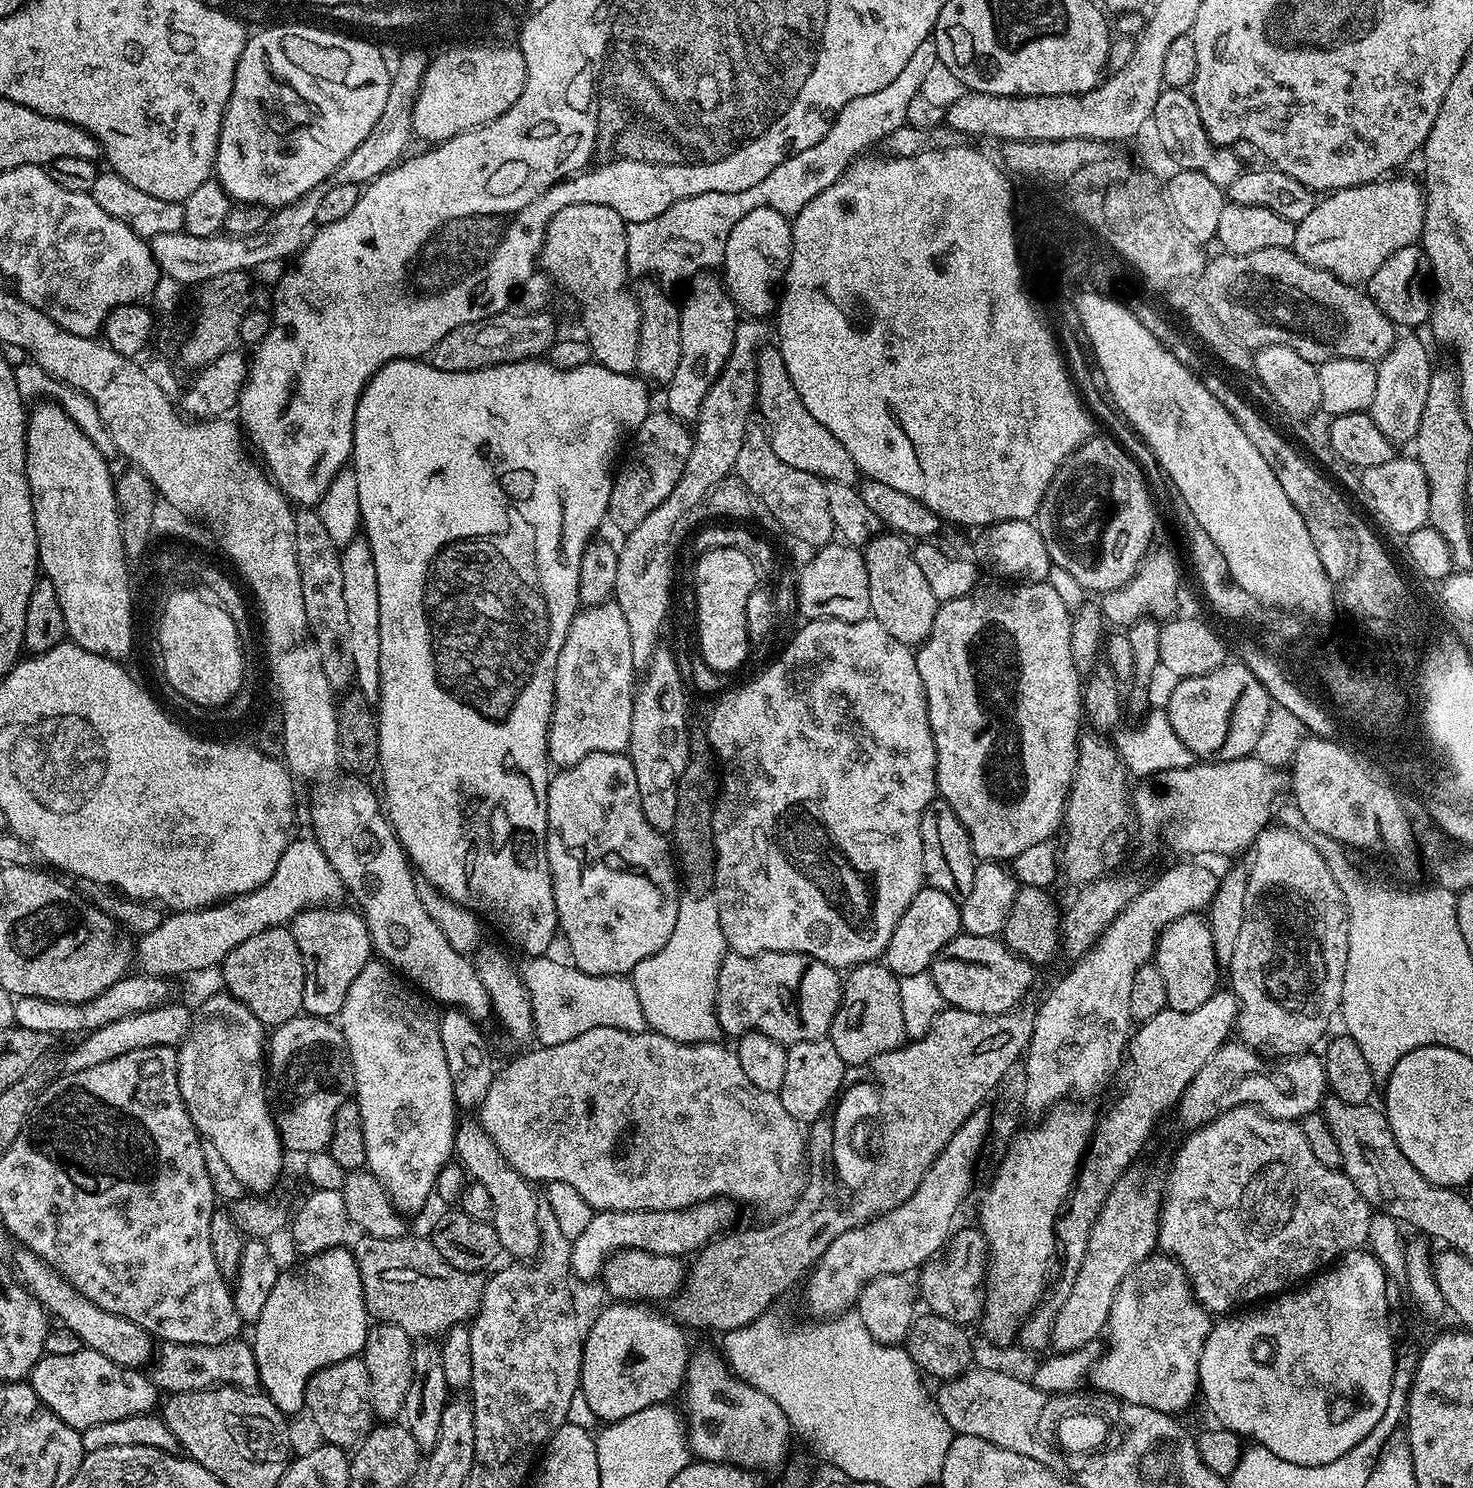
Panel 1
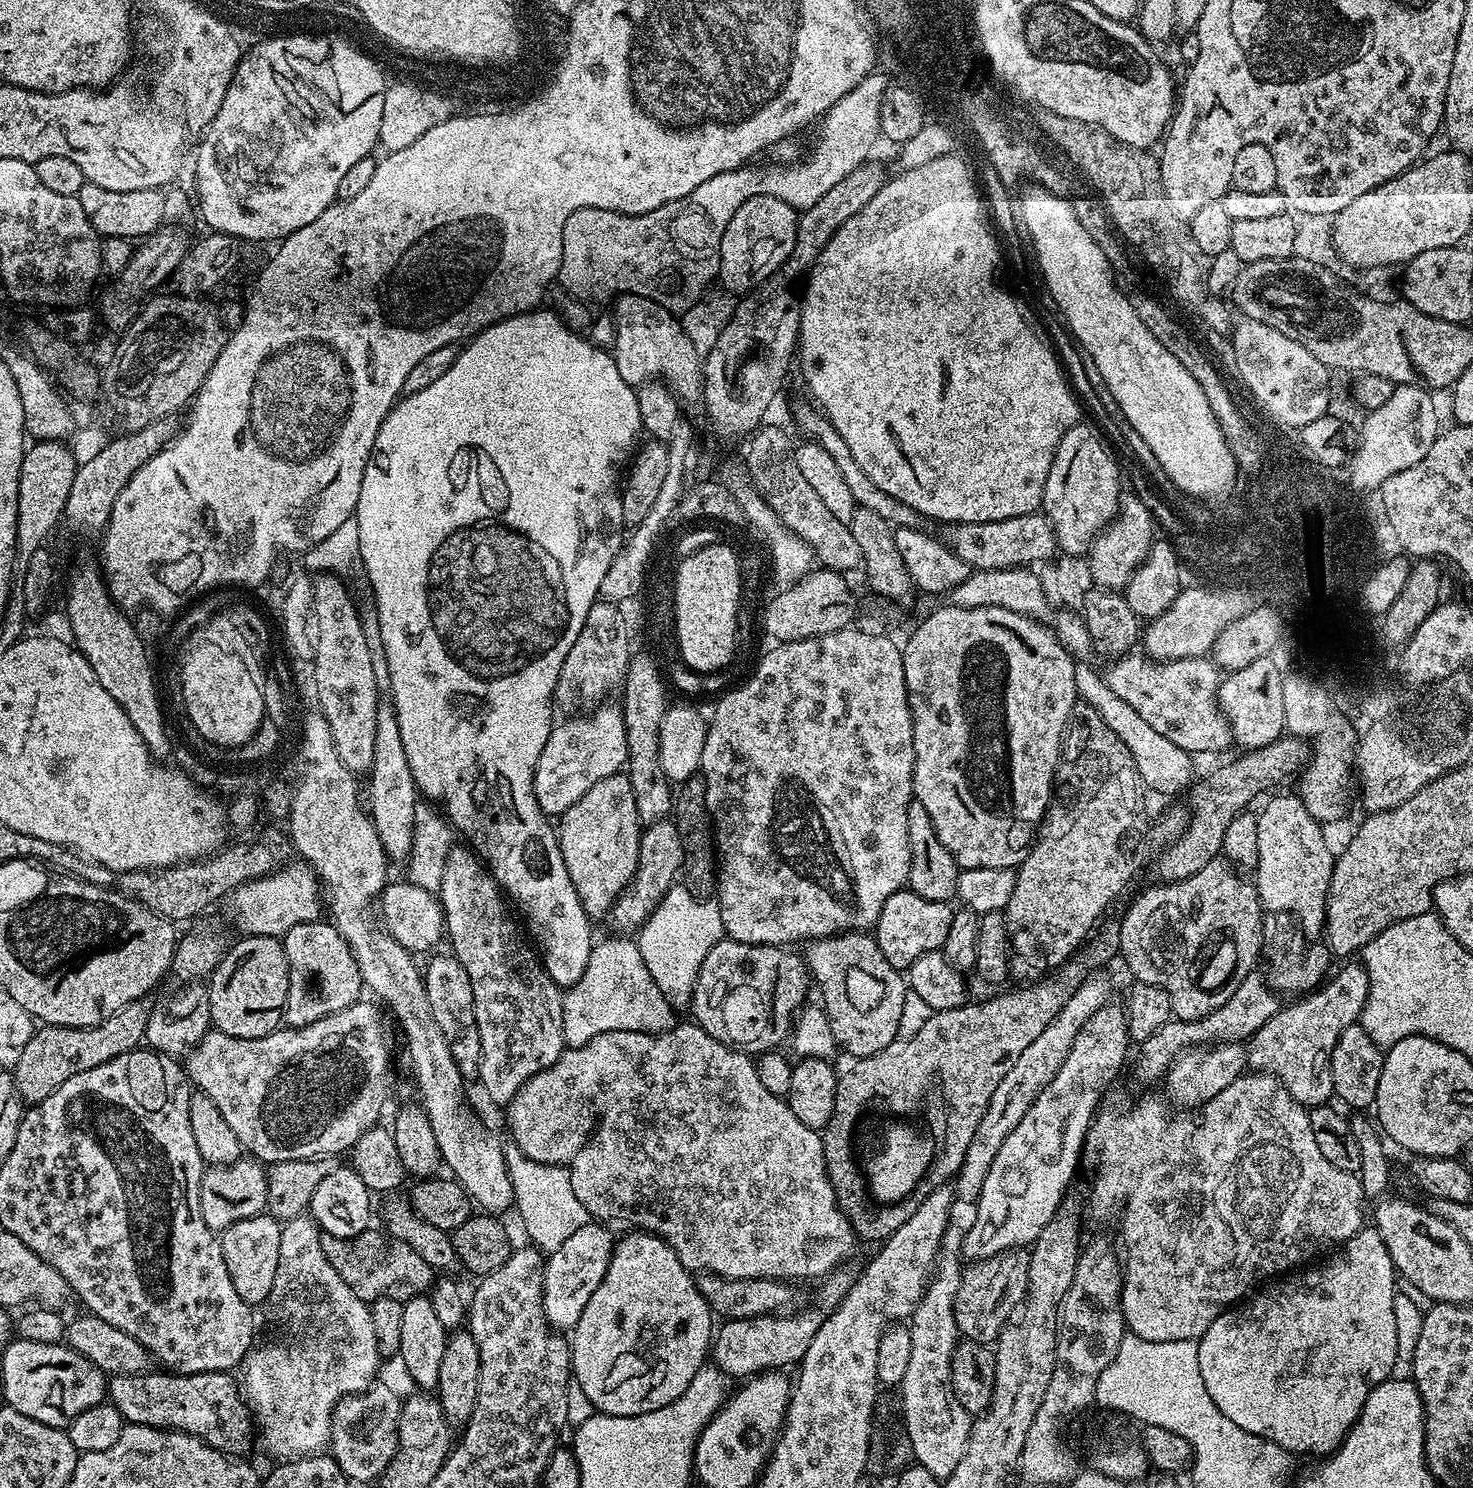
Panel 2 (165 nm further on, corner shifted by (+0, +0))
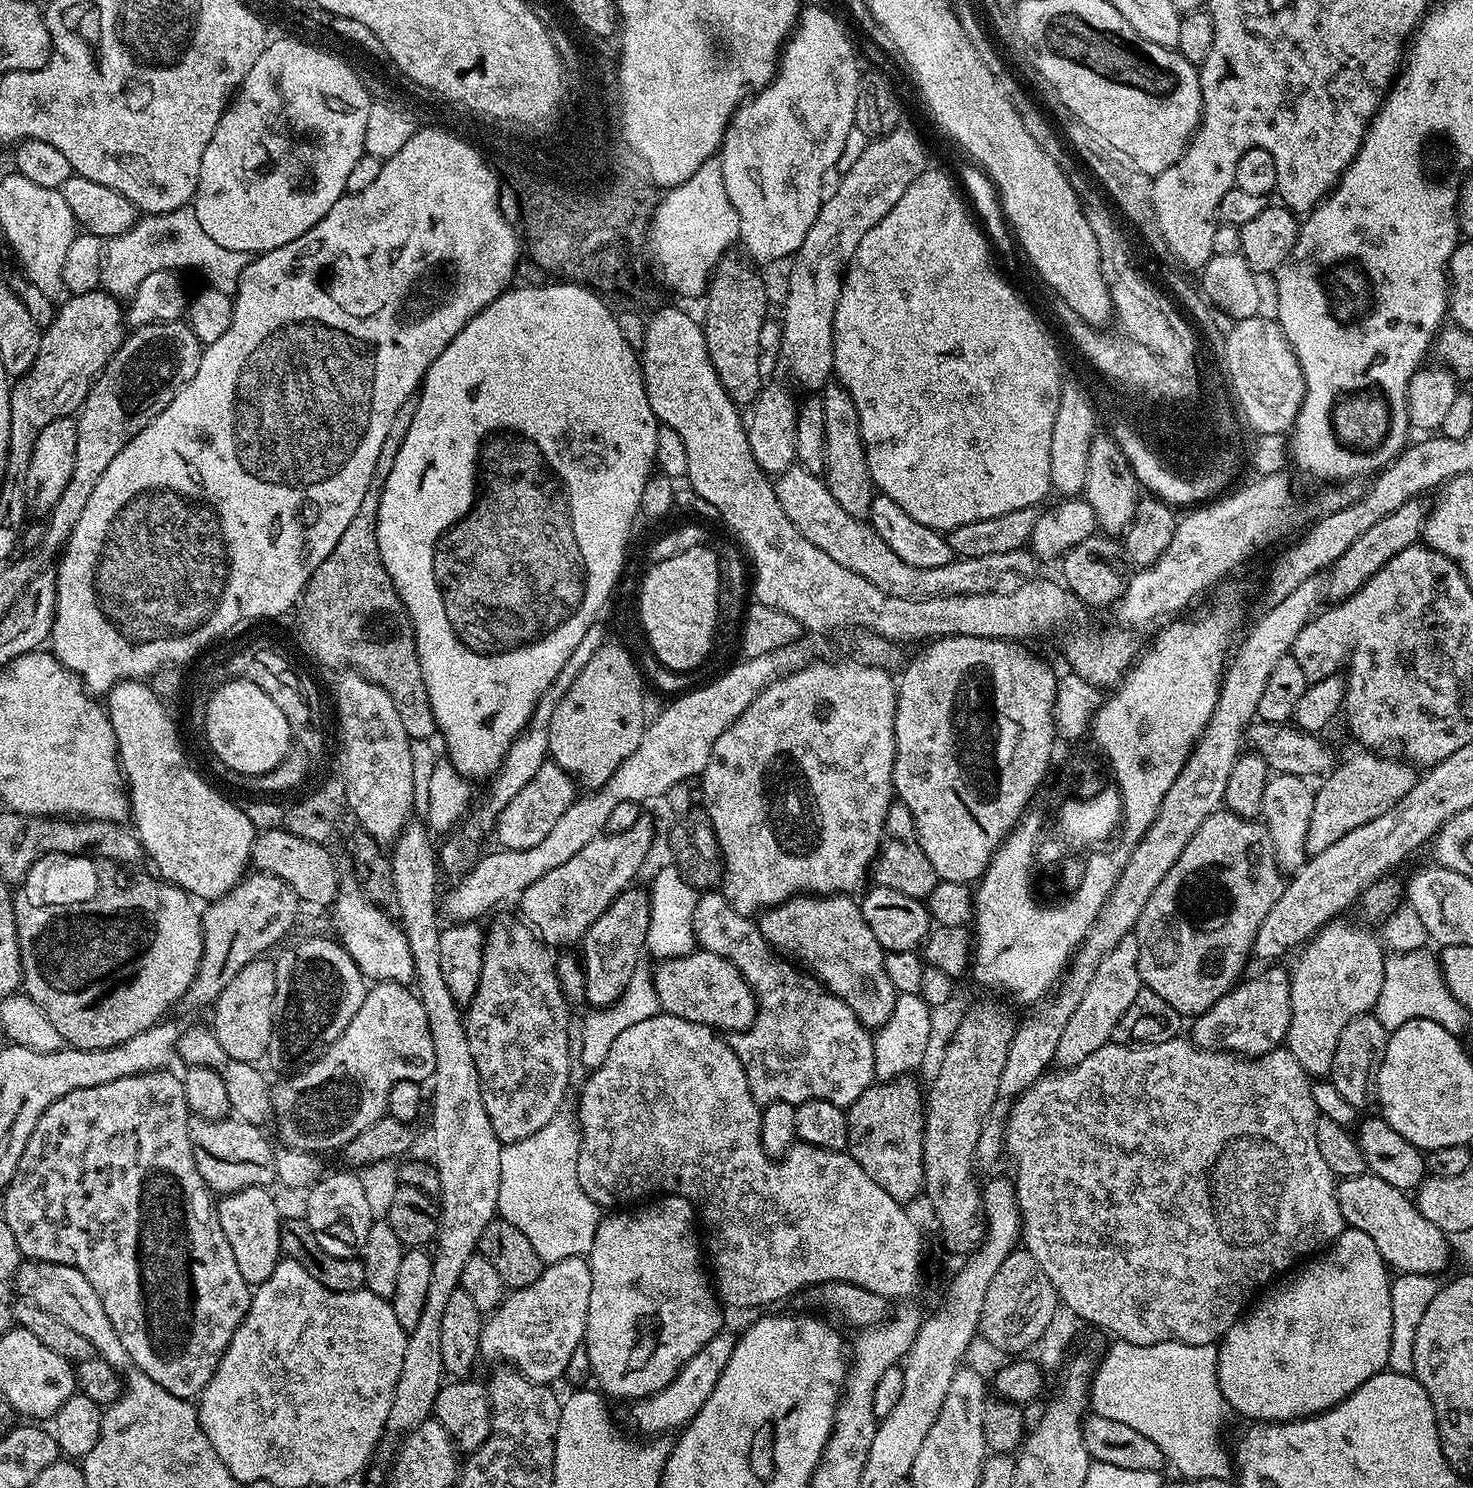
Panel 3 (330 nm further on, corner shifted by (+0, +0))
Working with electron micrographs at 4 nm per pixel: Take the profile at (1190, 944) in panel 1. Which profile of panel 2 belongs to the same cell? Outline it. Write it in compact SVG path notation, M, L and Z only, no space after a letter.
M1217 858L1212 860L1208 865L1203 866L1202 870L1198 870L1196 874L1191 874L1188 878L1182 878L1180 881L1170 881L1168 883L1156 882L1153 888L1148 888L1128 909L1124 912L1124 917L1118 920L1120 928L1120 945L1119 955L1124 955L1124 964L1130 971L1136 975L1135 979L1142 984L1153 984L1162 990L1166 990L1166 994L1170 994L1170 1006L1172 1014L1178 1020L1197 1020L1206 1014L1210 1014L1214 1010L1218 1010L1230 998L1230 994L1234 994L1234 990L1238 990L1238 986L1242 986L1242 982L1257 967L1256 959L1259 961L1262 956L1262 947L1264 945L1264 911L1260 906L1258 898L1258 890L1255 883L1251 879L1248 880L1247 875L1238 874L1237 869L1233 865L1225 862L1223 859Z

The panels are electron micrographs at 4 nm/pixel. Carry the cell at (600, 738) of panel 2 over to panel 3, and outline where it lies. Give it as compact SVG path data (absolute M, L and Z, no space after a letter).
M545 762L538 770L538 774L534 774L534 778L530 778L530 782L526 782L526 786L522 786L522 790L514 794L514 798L510 798L506 810L502 810L502 814L497 818L494 833L496 832L497 838L500 839L499 847L512 851L530 850L530 846L538 846L538 842L542 842L542 838L550 834L552 827L558 823L558 818L566 814L566 810L576 799L576 781L557 764Z

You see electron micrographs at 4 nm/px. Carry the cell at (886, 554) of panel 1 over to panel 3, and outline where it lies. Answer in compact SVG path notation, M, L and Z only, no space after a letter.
M829 382L822 389L826 410L826 483L838 506L854 518L864 520L870 514L870 502L874 485L870 478L870 466L866 462L866 450L860 433L858 410L845 388Z

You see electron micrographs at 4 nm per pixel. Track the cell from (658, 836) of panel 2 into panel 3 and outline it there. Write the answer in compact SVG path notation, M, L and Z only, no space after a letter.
M629 886L618 894L618 898L613 904L599 916L588 928L588 933L584 935L582 949L582 963L584 966L584 1000L592 1003L593 1009L607 1008L609 1004L620 997L626 990L634 970L641 967L642 960L640 955L646 952L646 934L650 930L650 902L648 901L649 893L644 892L637 886Z

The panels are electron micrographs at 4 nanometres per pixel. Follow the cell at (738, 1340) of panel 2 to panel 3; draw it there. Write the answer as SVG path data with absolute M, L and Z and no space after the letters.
M728 1330L714 1334L714 1338L710 1338L710 1342L706 1342L706 1346L702 1346L702 1350L698 1350L698 1354L694 1354L694 1358L690 1358L690 1362L686 1362L682 1370L678 1370L670 1386L631 1405L633 1426L638 1431L645 1432L645 1437L648 1438L660 1438L668 1434L664 1432L675 1433L683 1429L688 1421L695 1418L698 1410L702 1410L706 1398L710 1398L714 1391L714 1386L718 1386L718 1378L722 1378L722 1370L726 1370L726 1362L730 1362L730 1354L734 1354L736 1342L737 1337L731 1336Z

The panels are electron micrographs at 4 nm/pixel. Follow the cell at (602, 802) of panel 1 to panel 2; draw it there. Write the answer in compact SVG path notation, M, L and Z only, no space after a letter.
M617 774L610 778L602 778L602 782L594 782L570 810L566 810L558 820L558 839L562 850L562 862L566 862L566 870L570 874L570 882L574 882L574 890L578 890L578 898L586 910L589 920L599 922L612 911L617 898L623 894L629 882L634 878L638 866L638 846L642 825L638 818L638 806L634 802L634 786L630 786L627 775Z

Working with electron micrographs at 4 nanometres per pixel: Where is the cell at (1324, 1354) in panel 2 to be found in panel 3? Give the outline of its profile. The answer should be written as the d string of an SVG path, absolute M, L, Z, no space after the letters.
M1345 1227L1344 1232L1338 1234L1338 1238L1332 1241L1327 1248L1323 1249L1319 1255L1301 1263L1299 1266L1293 1267L1287 1275L1277 1279L1263 1293L1265 1296L1260 1301L1257 1299L1241 1315L1239 1320L1235 1320L1227 1334L1218 1341L1216 1350L1218 1386L1224 1395L1225 1405L1231 1411L1233 1408L1238 1415L1245 1416L1248 1422L1283 1422L1286 1420L1305 1420L1308 1416L1318 1416L1320 1413L1325 1412L1326 1409L1333 1408L1335 1404L1341 1404L1347 1396L1354 1394L1354 1390L1358 1390L1358 1386L1362 1386L1362 1382L1374 1378L1374 1374L1378 1374L1388 1368L1390 1330L1392 1329L1392 1315L1390 1314L1391 1289L1390 1269L1384 1263L1382 1254L1378 1254L1378 1246L1374 1246L1374 1238L1370 1238L1370 1234L1362 1234L1362 1230L1357 1228Z

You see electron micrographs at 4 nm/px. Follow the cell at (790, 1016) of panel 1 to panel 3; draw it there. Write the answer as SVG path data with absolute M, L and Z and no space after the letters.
M697 950L678 958L661 960L655 965L652 981L660 1012L674 1018L686 1018L686 1022L704 1024L707 1028L731 1034L746 1031L756 1017L756 996L752 993L752 987L740 977L739 970L729 960L718 954Z

